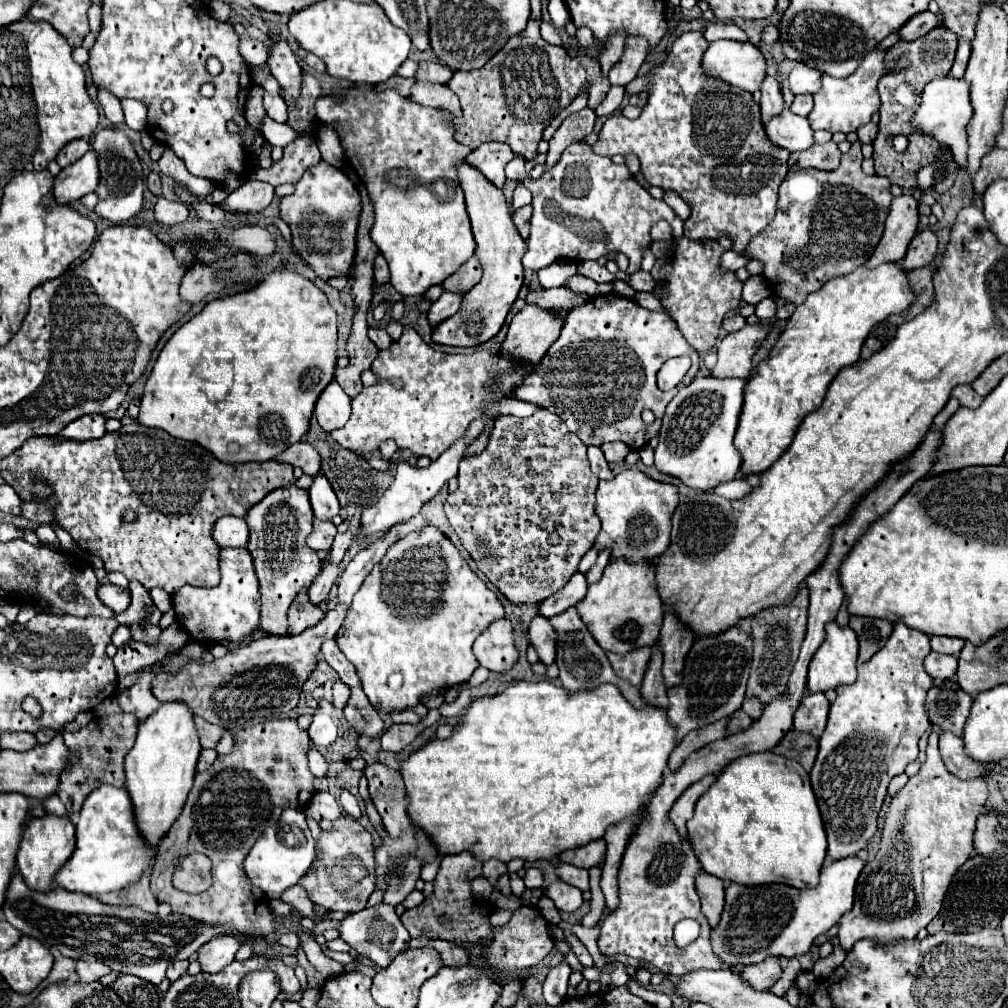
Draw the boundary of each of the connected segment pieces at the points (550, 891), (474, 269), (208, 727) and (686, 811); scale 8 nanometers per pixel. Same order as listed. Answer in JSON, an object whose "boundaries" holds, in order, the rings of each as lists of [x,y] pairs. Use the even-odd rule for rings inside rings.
{"boundaries":[[[[559,878],[549,884],[549,888],[545,890],[545,896],[551,898],[555,902],[555,906],[559,910],[565,910],[565,912],[573,912],[583,904],[581,890],[567,884],[567,882],[561,882]]],[[[473,254],[463,266],[459,266],[459,270],[455,274],[451,274],[443,282],[443,290],[463,290],[463,292],[467,292],[471,286],[475,286],[479,282],[479,278],[481,278],[481,262]]],[[[195,718],[195,726],[197,726],[197,730],[199,730],[199,738],[201,738],[201,746],[203,748],[215,748],[217,746],[217,742],[221,740],[221,736],[227,732],[225,728],[221,728],[221,726],[213,726],[213,724],[209,724],[207,720],[203,720],[203,718]]],[[[715,774],[713,776],[705,776],[705,778],[701,778],[699,782],[695,782],[695,784],[691,784],[677,800],[675,800],[675,804],[673,804],[673,808],[669,810],[669,818],[675,822],[675,826],[677,826],[677,830],[683,834],[683,836],[687,836],[687,828],[685,828],[685,822],[693,816],[693,808],[695,808],[695,802],[699,800],[699,796],[715,782]]]]}

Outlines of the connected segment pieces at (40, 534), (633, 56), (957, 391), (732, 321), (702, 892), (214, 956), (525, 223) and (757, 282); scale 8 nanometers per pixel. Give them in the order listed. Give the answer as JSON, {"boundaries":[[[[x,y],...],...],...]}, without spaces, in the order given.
{"boundaries":[[[[39,524],[39,526],[35,528],[35,534],[37,534],[37,538],[41,540],[41,544],[45,544],[45,546],[49,546],[49,548],[57,548],[57,546],[59,546],[57,534],[55,534],[55,530],[51,528],[51,524]]],[[[627,42],[625,54],[609,70],[609,76],[607,76],[609,84],[611,86],[625,86],[625,84],[629,84],[637,76],[637,72],[639,72],[639,68],[641,68],[645,58],[647,56],[643,54],[643,42]]],[[[967,384],[955,386],[955,388],[951,390],[951,396],[957,398],[957,400],[961,402],[961,406],[967,406],[967,408],[975,408],[975,406],[979,406],[979,404],[983,402],[983,398],[981,398],[979,394],[975,394],[973,388],[967,386]]],[[[739,312],[729,314],[729,316],[725,316],[725,320],[723,320],[723,330],[725,330],[725,332],[737,332],[737,330],[743,328],[743,326],[745,326],[745,318],[743,318]]],[[[707,872],[697,874],[697,894],[701,896],[701,912],[709,920],[709,926],[717,926],[723,912],[723,882]]],[[[221,934],[199,948],[199,962],[203,972],[219,972],[235,960],[243,940],[237,934]]],[[[531,204],[519,208],[515,214],[513,214],[513,222],[519,230],[519,234],[527,240],[529,238],[529,220],[531,220]]],[[[751,276],[745,284],[743,284],[743,300],[747,304],[757,304],[763,298],[767,298],[771,294],[771,290],[767,290],[767,282],[763,276]]]]}

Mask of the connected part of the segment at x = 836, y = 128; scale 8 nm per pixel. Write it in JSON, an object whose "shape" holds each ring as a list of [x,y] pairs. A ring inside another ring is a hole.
{"shape":[[[873,50],[869,52],[863,62],[857,66],[853,74],[847,78],[831,78],[823,76],[821,90],[813,96],[815,106],[809,114],[809,124],[813,130],[827,130],[827,132],[855,132],[859,126],[867,124],[871,120],[871,114],[879,108],[879,96],[877,96],[877,82],[881,76],[887,74],[885,68],[887,50]]]}

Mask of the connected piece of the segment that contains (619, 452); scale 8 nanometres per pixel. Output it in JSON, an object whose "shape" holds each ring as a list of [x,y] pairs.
{"shape":[[[605,442],[601,446],[601,450],[603,450],[607,462],[623,462],[623,458],[631,452],[631,448],[623,442]]]}

